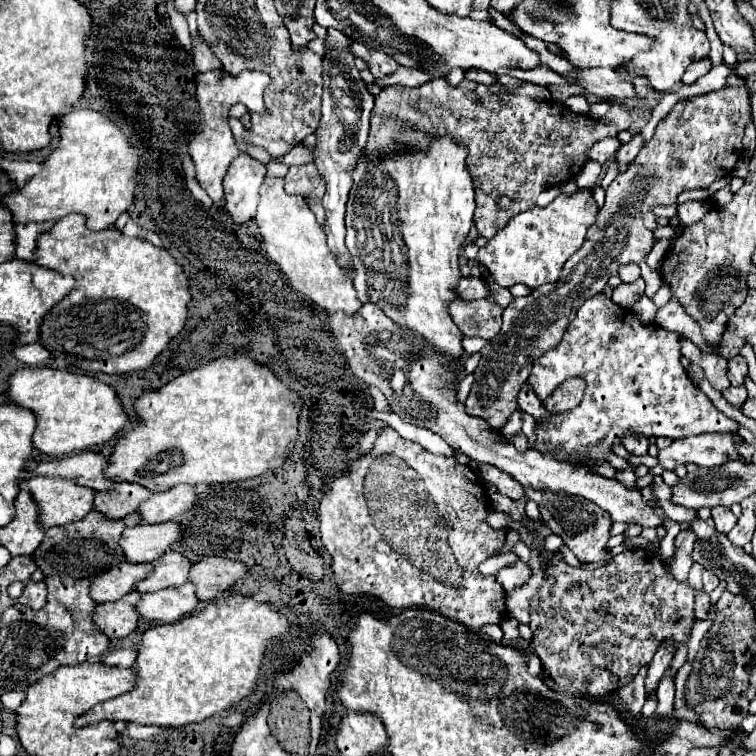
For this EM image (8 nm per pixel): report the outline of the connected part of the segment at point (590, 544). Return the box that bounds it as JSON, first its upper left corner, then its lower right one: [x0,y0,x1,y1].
[539,490,611,562]

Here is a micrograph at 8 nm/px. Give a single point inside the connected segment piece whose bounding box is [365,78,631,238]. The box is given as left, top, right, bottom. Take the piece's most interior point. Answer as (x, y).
(517, 147)

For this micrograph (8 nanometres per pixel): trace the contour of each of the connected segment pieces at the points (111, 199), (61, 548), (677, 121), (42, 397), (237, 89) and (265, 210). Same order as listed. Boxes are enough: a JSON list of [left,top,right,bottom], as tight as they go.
[[3,108,141,230],[35,510,143,578],[465,84,751,430],[7,366,137,456],[189,70,271,200],[255,177,363,314]]

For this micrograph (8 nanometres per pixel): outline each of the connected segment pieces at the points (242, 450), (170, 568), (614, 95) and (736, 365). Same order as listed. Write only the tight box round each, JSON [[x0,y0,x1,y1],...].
[[105,352,303,492],[135,552,193,592],[569,67,637,100],[727,356,747,386]]

